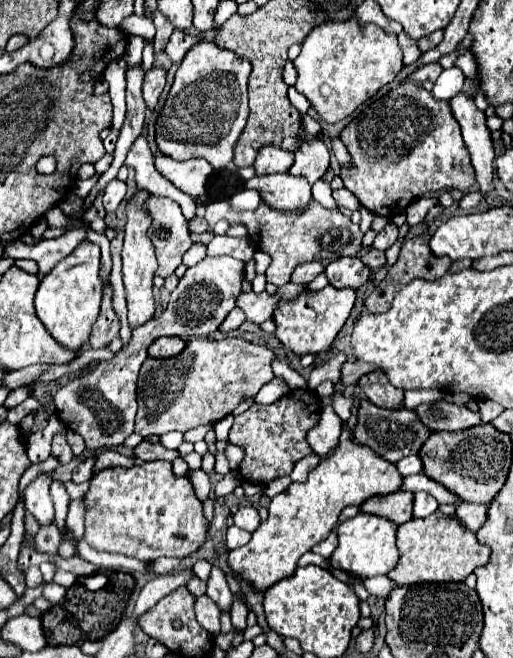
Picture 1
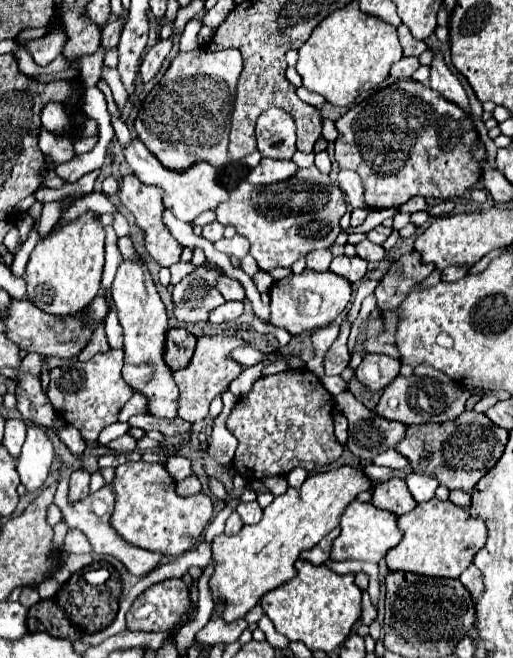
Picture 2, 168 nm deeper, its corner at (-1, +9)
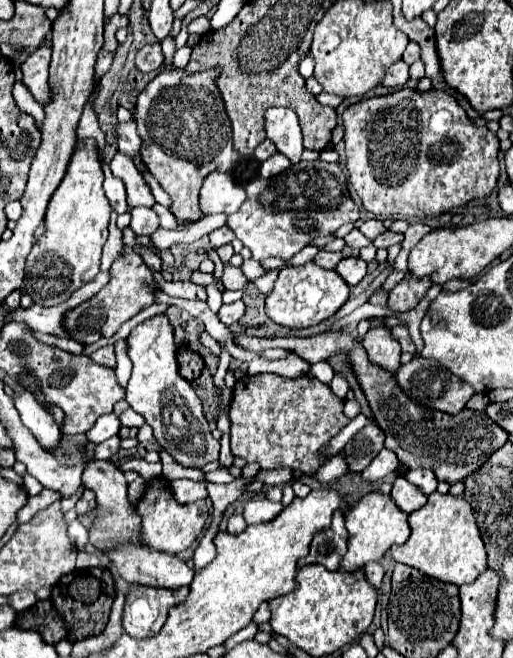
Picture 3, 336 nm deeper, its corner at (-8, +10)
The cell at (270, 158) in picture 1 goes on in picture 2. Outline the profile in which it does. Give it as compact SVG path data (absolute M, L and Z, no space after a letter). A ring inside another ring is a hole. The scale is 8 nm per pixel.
M277 108L265 110L257 120L257 150L263 158L289 160L295 148L295 122Z

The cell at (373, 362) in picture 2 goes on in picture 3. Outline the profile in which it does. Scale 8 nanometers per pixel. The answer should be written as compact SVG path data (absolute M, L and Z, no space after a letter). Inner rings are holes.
M370 327L362 337L362 345L368 353L368 359L388 371L398 371L400 367L400 343L392 337L390 327Z

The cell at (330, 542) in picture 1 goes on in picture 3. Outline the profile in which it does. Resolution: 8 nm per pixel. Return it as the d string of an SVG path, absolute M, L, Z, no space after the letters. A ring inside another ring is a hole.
M336 511L336 515L332 515L332 525L316 533L316 537L310 541L310 553L298 561L298 567L320 563L330 571L340 569L340 561L346 553L346 541L348 531L344 527L344 515Z

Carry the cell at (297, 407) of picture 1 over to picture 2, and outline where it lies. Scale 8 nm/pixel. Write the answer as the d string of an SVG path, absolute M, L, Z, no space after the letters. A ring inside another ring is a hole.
M307 368L285 370L275 376L259 378L253 384L253 390L249 392L249 396L237 400L235 410L227 418L229 432L239 440L239 446L237 446L237 452L233 458L233 468L245 480L263 480L267 476L289 474L297 466L311 472L317 466L335 462L341 456L343 446L337 442L337 438L333 434L333 418L331 418L333 408L335 408L333 396L323 388L321 380Z

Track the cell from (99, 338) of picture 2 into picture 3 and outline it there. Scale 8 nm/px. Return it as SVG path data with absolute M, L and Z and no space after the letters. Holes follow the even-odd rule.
M102 347L98 351L94 351L90 355L98 365L104 365L104 367L116 367L116 355L114 355L114 347Z

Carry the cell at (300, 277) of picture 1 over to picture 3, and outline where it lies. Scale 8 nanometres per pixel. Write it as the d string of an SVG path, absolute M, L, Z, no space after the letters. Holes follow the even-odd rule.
M320 251L316 257L314 257L314 263L324 267L324 269L334 269L334 265L338 265L342 259L342 253L336 251L336 253L328 253L328 251Z

